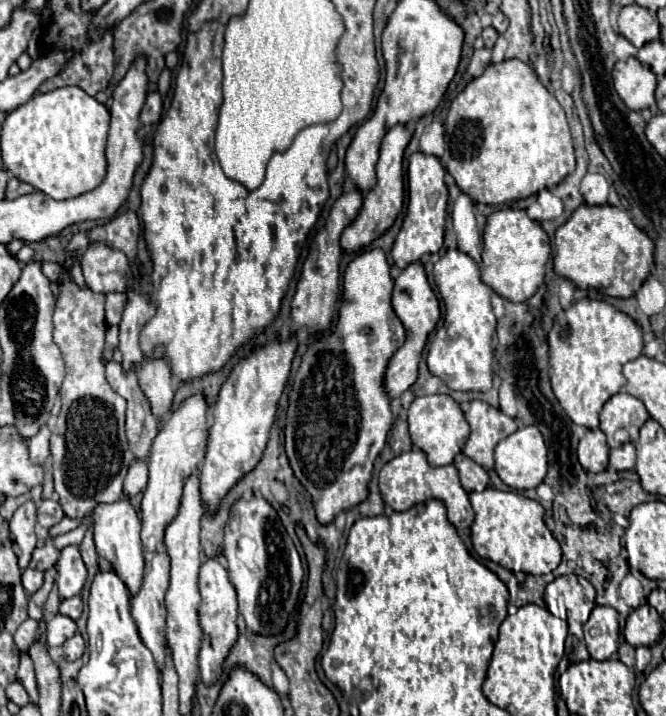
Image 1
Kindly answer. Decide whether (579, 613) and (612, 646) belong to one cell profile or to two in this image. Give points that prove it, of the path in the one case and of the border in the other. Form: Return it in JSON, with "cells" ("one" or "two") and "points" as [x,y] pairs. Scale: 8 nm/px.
{"cells":"two","points":[[591,657],[589,655],[585,643],[583,627],[584,624],[588,621],[588,618],[590,618],[592,610],[597,606]]}

